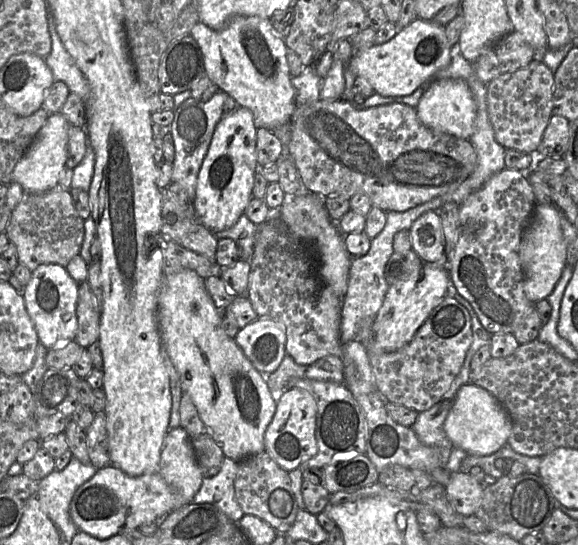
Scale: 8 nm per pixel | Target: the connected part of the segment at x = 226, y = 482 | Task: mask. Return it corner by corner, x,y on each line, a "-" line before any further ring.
224,457
219,472
215,476
203,478
192,502
213,504
232,522
237,523
244,515
235,497
234,480
237,470
238,462

